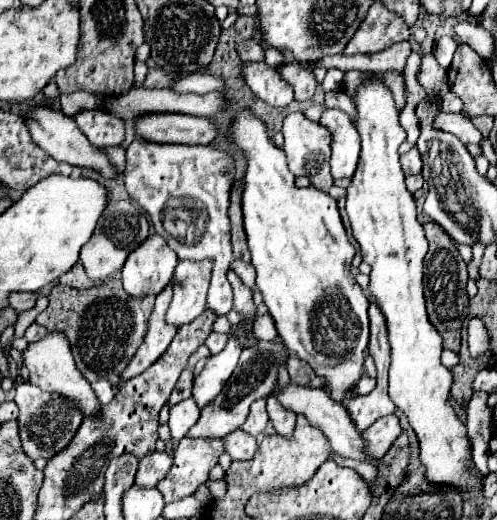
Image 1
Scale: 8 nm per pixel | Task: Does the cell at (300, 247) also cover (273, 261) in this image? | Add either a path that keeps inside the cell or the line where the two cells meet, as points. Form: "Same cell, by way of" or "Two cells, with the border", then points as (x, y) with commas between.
Same cell, by way of (290, 239)

